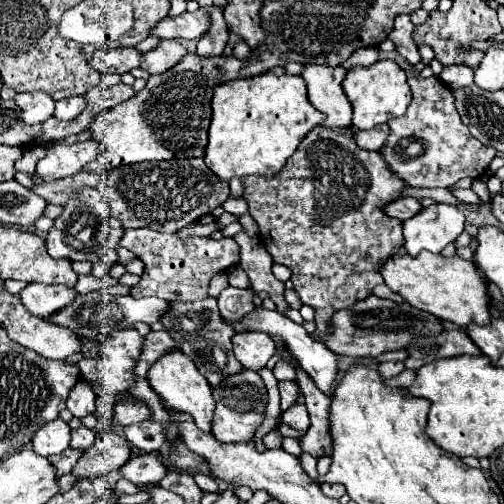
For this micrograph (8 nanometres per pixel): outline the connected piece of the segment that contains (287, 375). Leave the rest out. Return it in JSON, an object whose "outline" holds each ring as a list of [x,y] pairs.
{"outline":[[[276,363],[274,377],[278,381],[294,381],[296,379],[296,371],[292,371],[292,367],[288,367],[288,363]]]}

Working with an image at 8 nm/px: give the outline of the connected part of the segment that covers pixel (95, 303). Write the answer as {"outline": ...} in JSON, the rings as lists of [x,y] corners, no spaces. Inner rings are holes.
{"outline":[[[92,291],[92,293],[86,293],[86,295],[78,295],[72,305],[64,307],[62,311],[56,313],[56,317],[52,317],[52,323],[68,327],[82,337],[96,339],[96,337],[100,337],[104,333],[110,333],[110,331],[128,329],[138,321],[150,325],[150,323],[158,321],[160,315],[164,315],[166,311],[168,311],[168,301],[164,301],[164,299],[156,299],[156,297],[134,299],[132,295],[118,297],[118,295],[106,295],[106,293],[100,293],[100,291]]]}

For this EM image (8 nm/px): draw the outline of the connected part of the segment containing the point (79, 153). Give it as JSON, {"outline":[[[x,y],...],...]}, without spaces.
{"outline":[[[94,139],[80,141],[80,143],[58,143],[48,147],[44,159],[38,161],[36,173],[42,181],[54,181],[68,175],[76,175],[84,169],[86,163],[94,161],[102,151],[102,145]]]}

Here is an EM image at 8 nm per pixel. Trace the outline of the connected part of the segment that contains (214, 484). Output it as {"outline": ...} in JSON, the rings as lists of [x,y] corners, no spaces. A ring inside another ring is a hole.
{"outline":[[[194,475],[194,481],[198,483],[198,487],[200,487],[202,491],[218,491],[218,481],[212,479],[210,475]]]}

